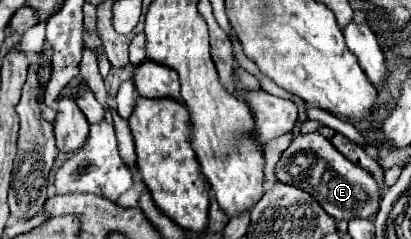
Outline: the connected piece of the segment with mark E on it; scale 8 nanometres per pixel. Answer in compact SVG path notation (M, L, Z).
M307 133L307 135L297 135L295 141L291 141L291 145L283 151L281 159L275 165L275 175L277 181L293 185L303 189L305 193L309 193L311 197L315 197L315 201L327 211L327 215L335 217L335 221L351 221L355 217L359 219L373 219L375 213L379 211L379 203L381 203L381 195L379 195L379 185L373 179L371 173L367 173L365 169L359 169L359 165L347 161L331 143L325 141L323 135L319 133Z

